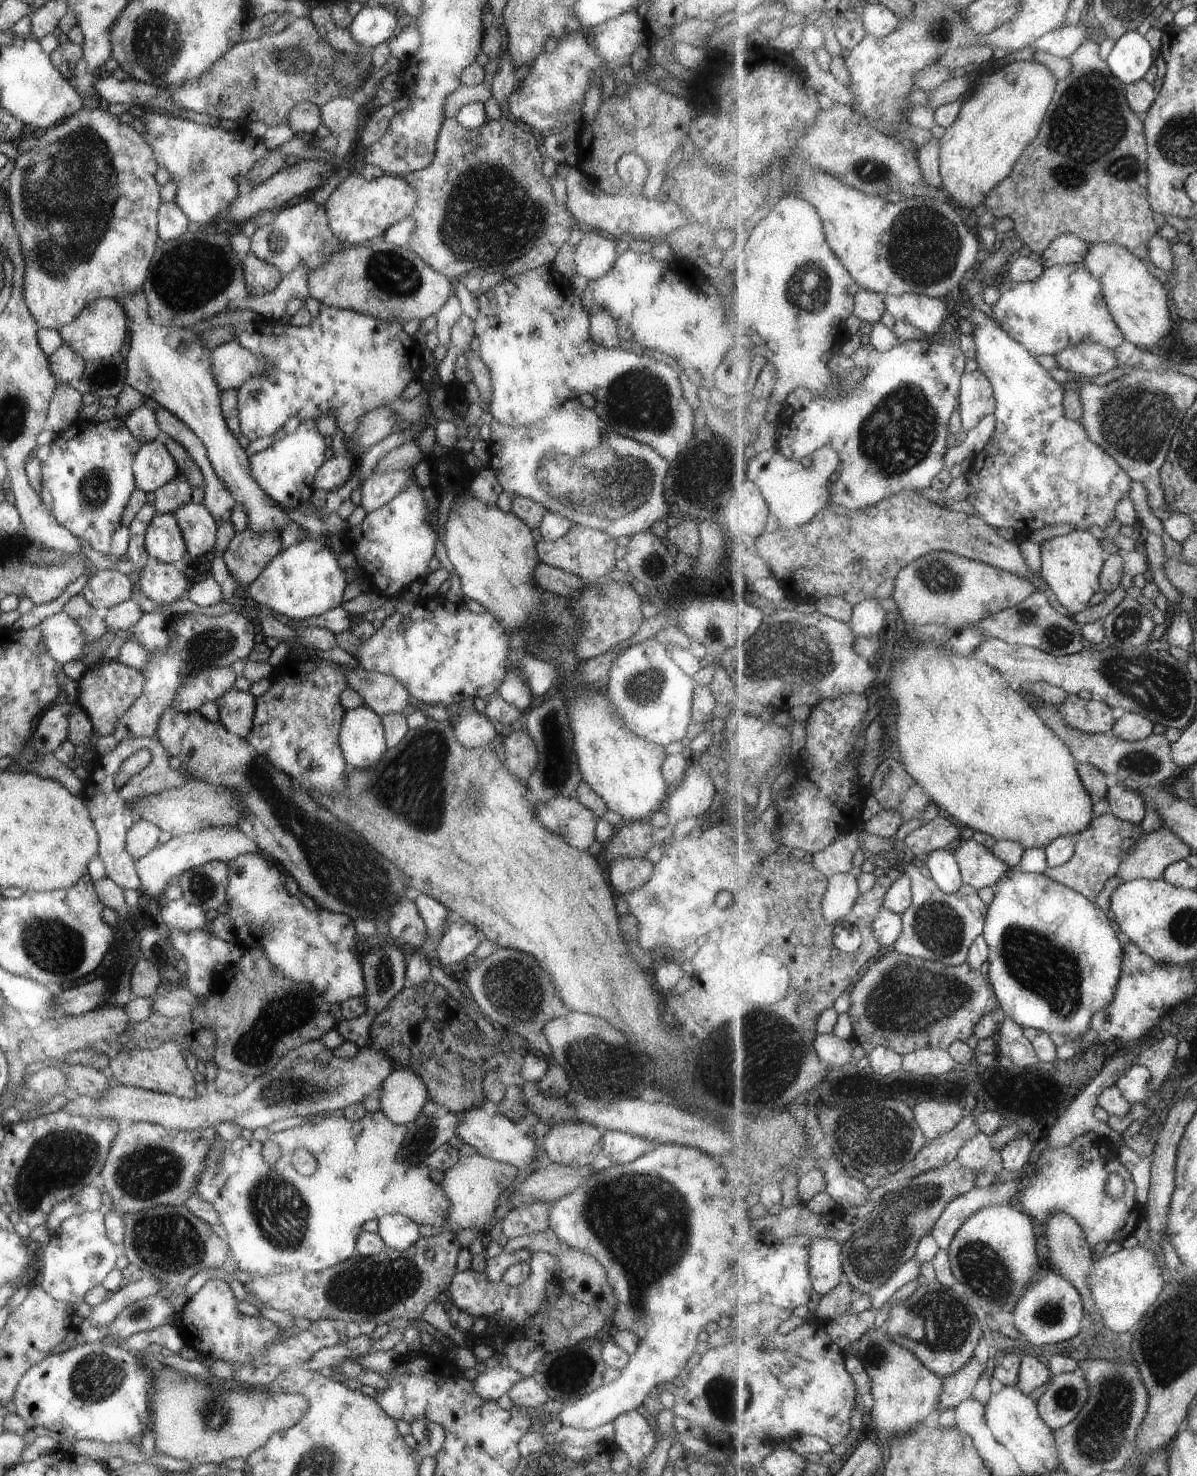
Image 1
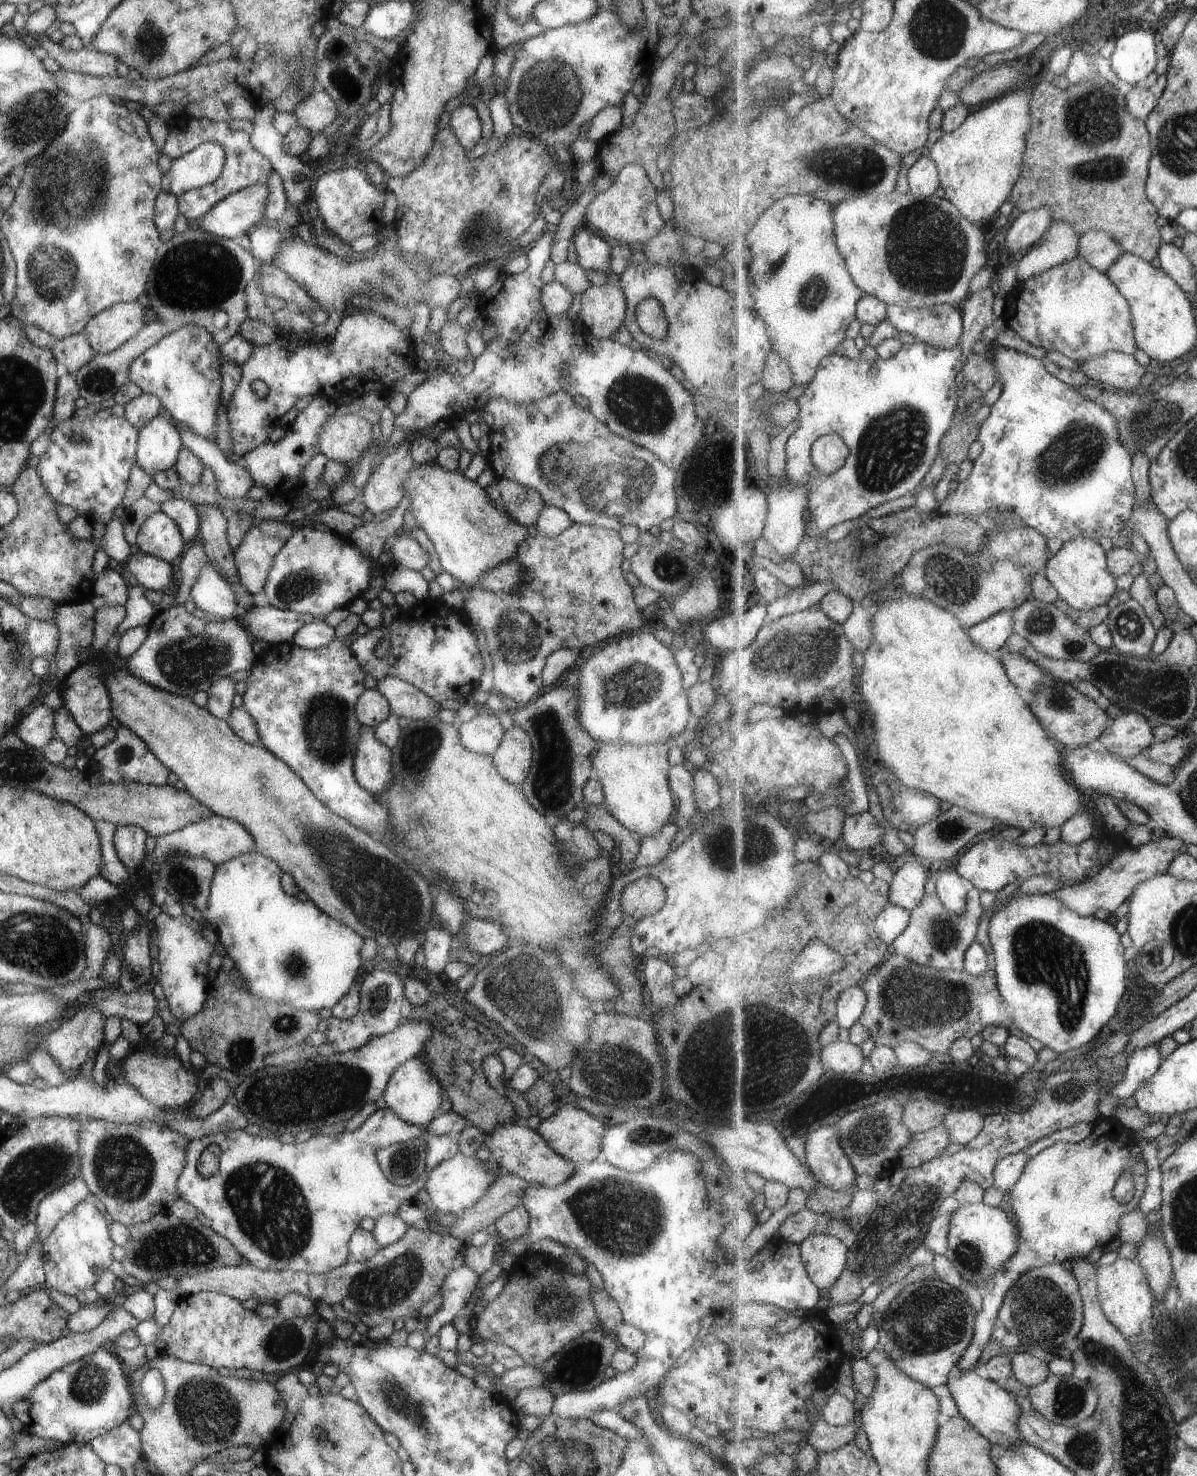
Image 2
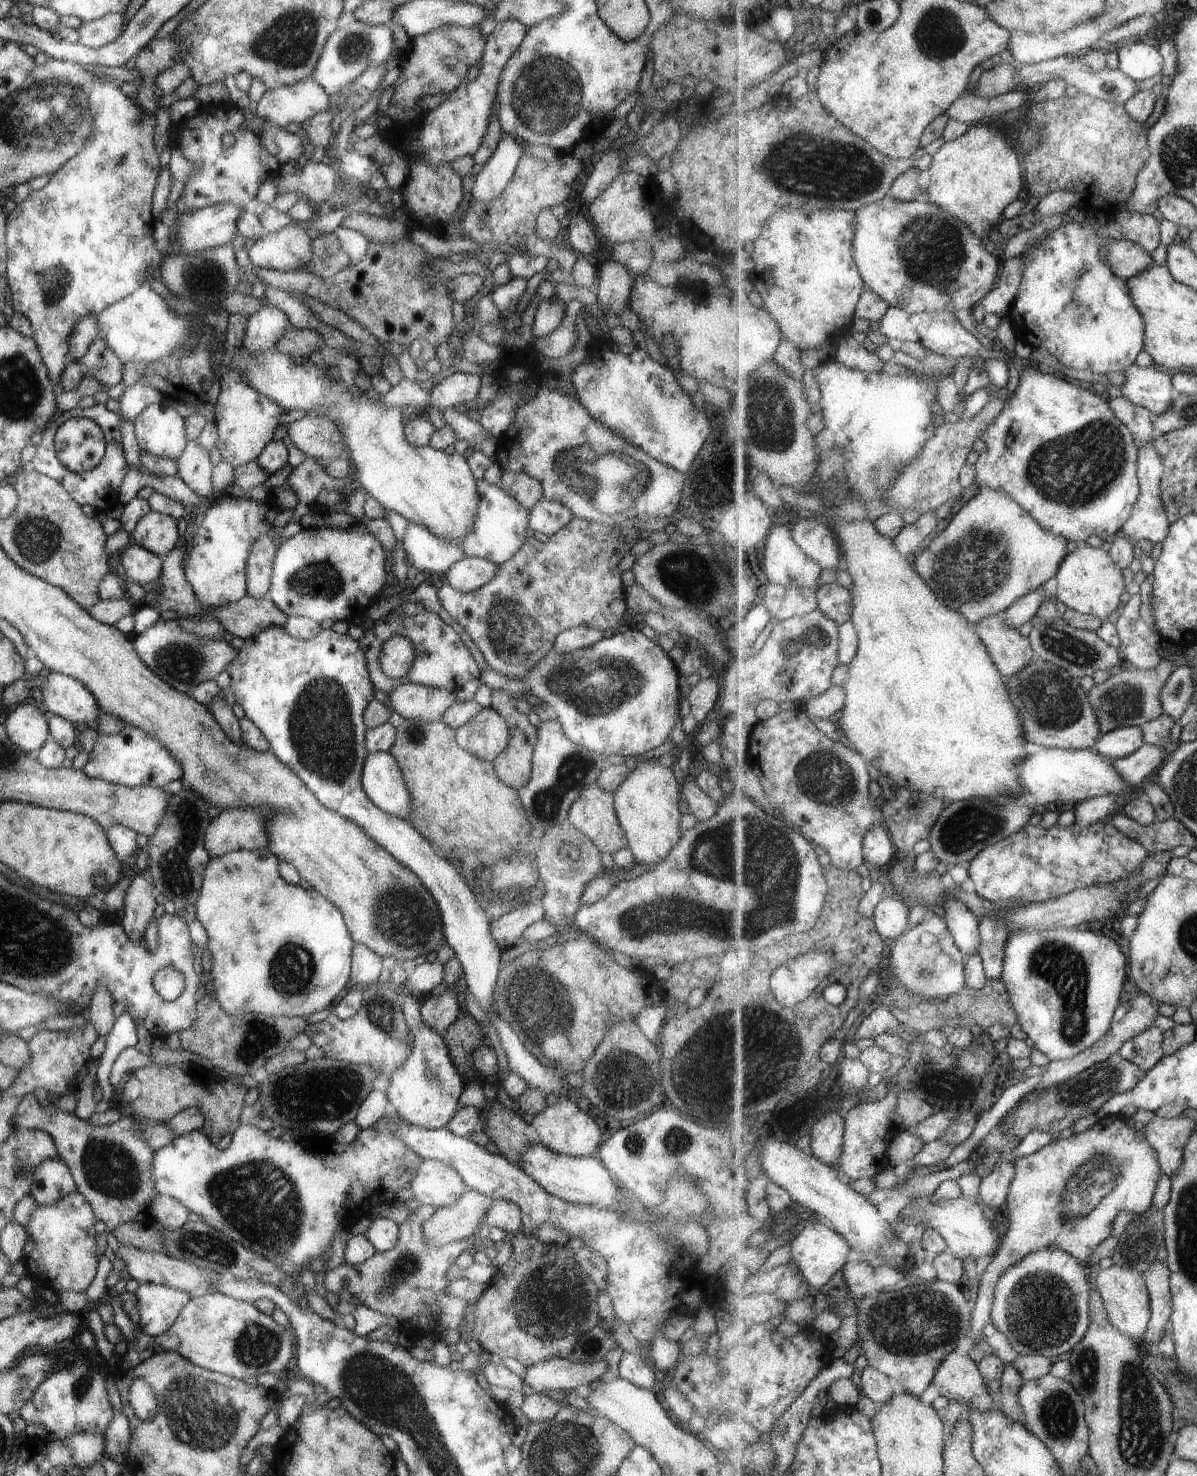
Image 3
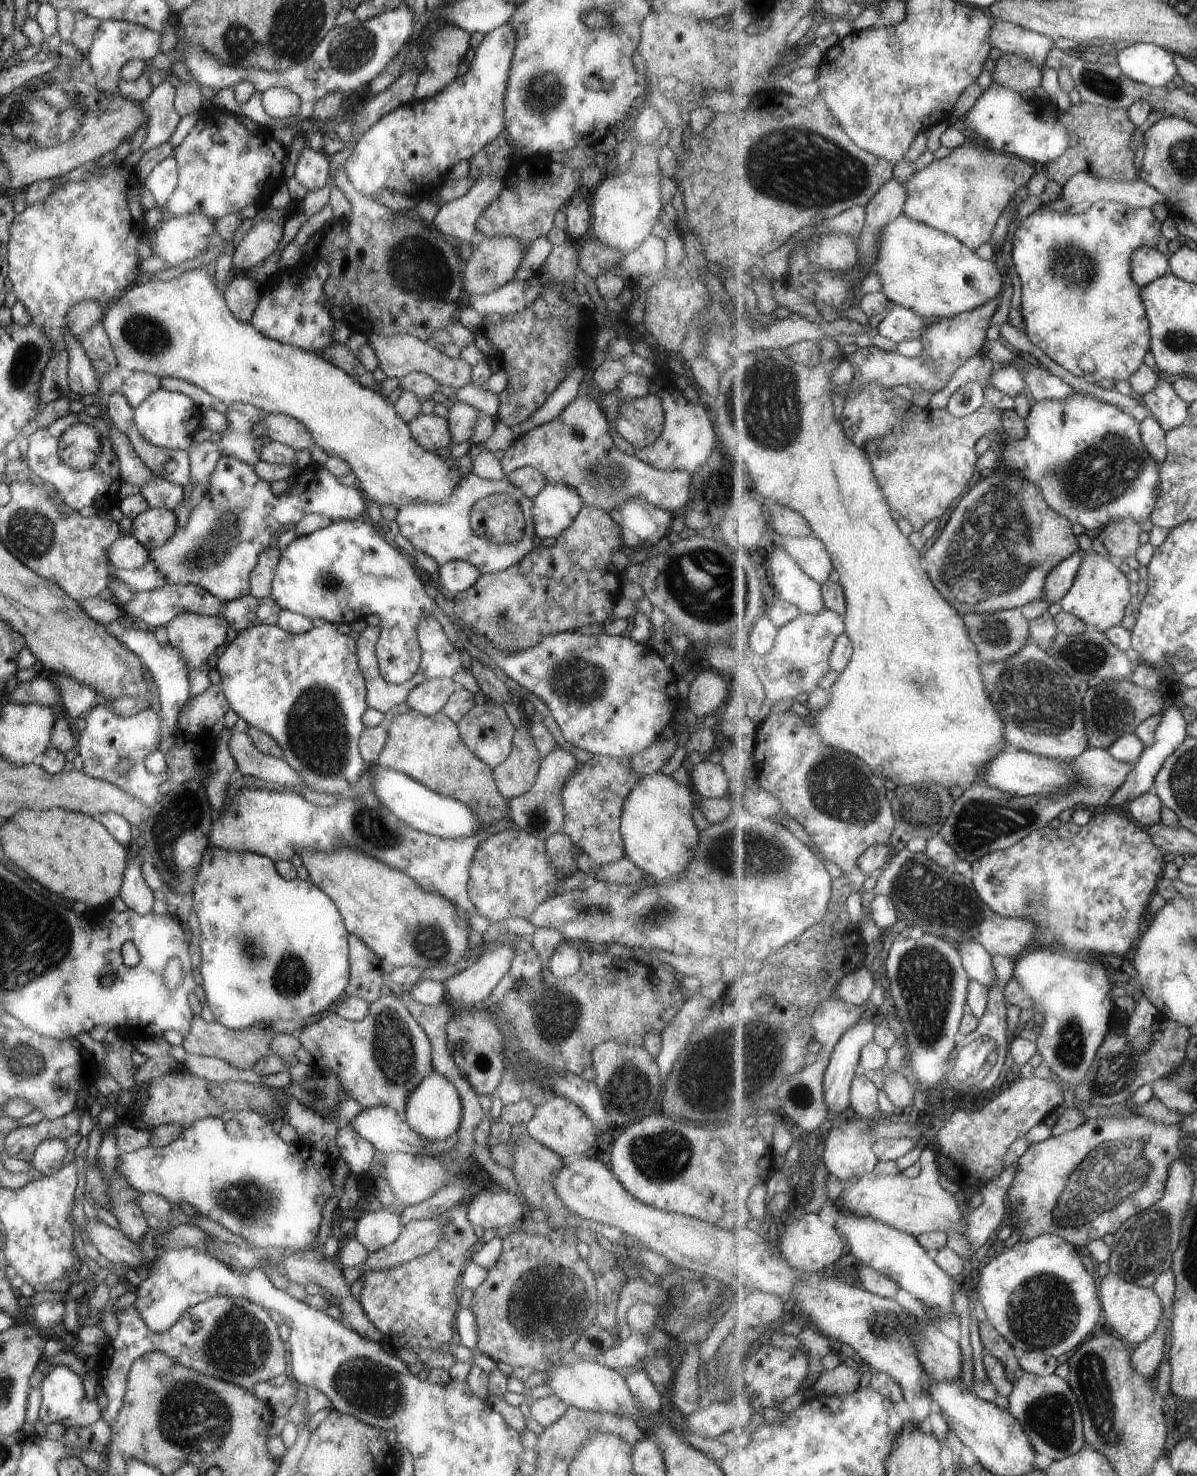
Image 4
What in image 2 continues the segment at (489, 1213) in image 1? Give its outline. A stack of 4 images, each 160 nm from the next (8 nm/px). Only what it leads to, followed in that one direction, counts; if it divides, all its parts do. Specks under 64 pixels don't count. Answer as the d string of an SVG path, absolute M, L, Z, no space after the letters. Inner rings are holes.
M457 1152L452 1157L436 1164L425 1176L424 1188L429 1196L427 1208L437 1212L451 1212L459 1215L471 1208L494 1182L496 1176L488 1167L486 1161L480 1161L475 1157L466 1157Z

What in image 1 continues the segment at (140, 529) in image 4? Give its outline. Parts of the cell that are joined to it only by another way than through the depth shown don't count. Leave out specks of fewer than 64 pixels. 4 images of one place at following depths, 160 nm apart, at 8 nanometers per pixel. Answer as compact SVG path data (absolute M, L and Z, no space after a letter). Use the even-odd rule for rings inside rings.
M156 514L147 525L144 549L149 557L162 563L185 564L186 546L172 514Z

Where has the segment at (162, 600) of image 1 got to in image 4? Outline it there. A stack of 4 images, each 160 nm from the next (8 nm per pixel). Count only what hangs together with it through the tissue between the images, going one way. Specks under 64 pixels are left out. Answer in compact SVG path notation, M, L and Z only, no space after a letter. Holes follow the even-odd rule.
M119 533L107 547L108 564L116 569L140 569L148 561L149 550L130 534Z

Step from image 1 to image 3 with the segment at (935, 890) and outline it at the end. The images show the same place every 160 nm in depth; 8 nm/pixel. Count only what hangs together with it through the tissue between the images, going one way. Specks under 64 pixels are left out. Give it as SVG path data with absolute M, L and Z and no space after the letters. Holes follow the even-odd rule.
M928 912L919 924L912 926L892 943L888 950L890 967L894 974L897 974L897 977L904 982L904 985L916 992L918 997L923 997L924 1001L946 999L948 996L962 991L962 988L966 985L966 959L968 956L956 943L954 934L950 931L943 914Z

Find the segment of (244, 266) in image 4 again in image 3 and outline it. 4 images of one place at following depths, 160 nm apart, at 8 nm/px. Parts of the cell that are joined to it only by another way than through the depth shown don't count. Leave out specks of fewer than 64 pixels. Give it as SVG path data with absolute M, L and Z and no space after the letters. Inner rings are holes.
M291 223L255 239L247 256L257 268L300 270L309 262L310 240L304 225Z

